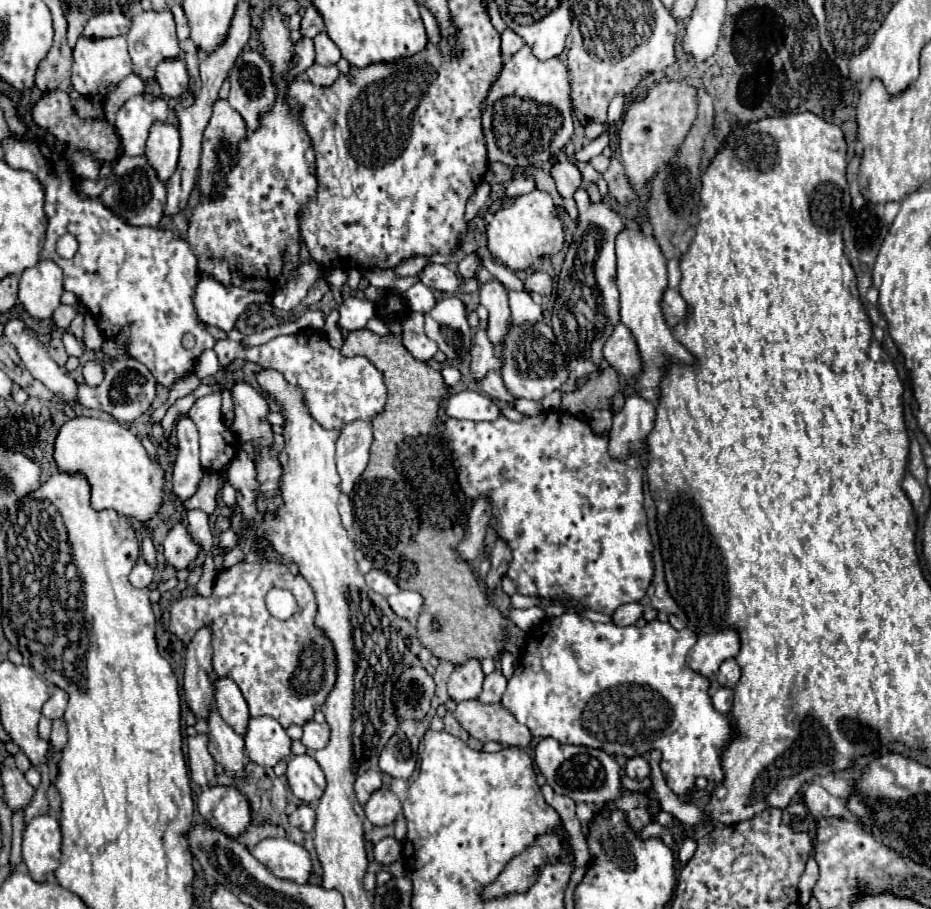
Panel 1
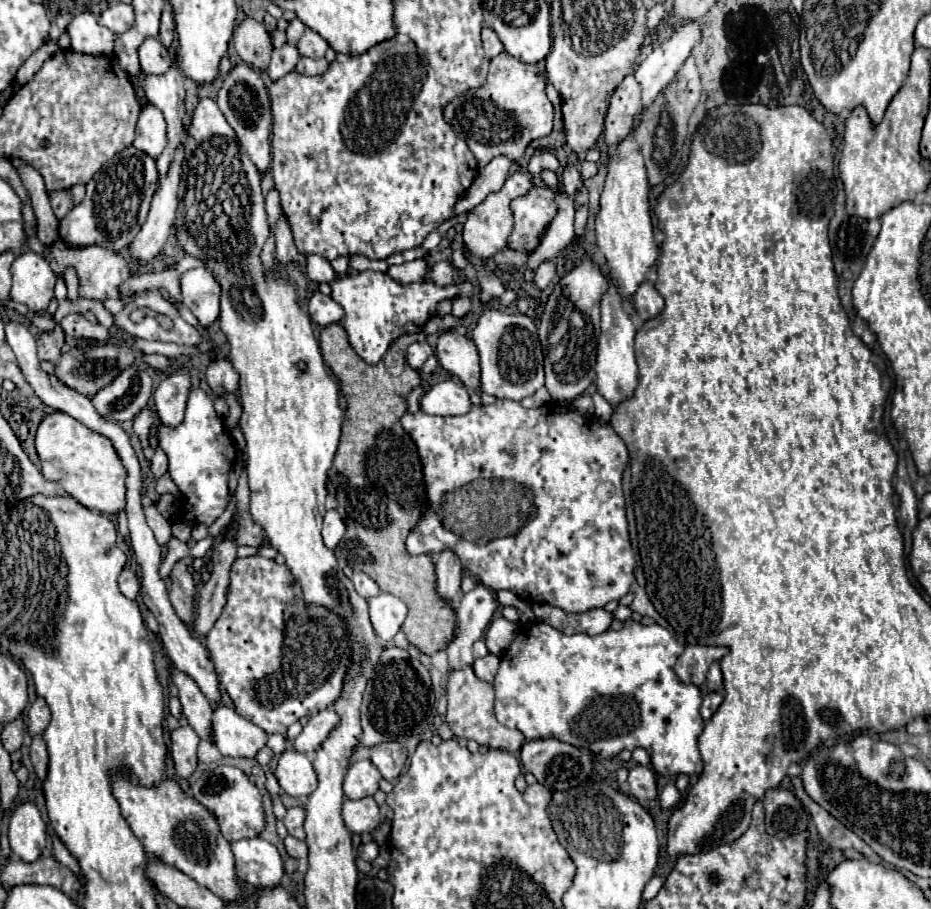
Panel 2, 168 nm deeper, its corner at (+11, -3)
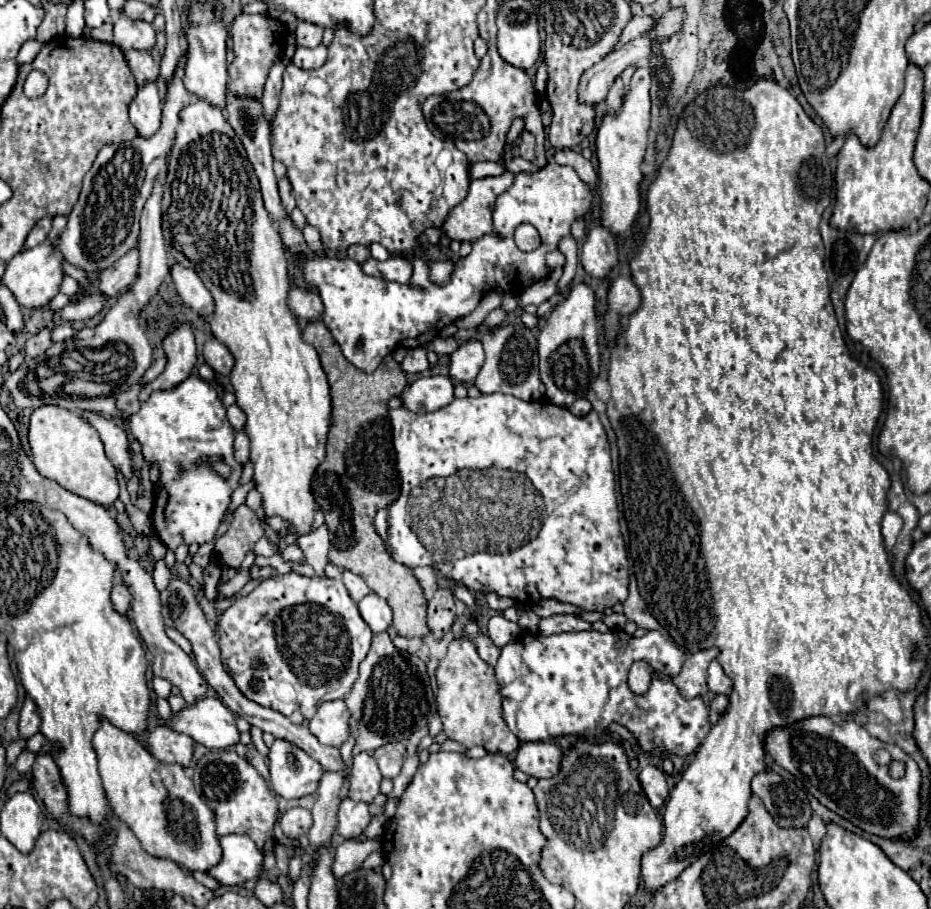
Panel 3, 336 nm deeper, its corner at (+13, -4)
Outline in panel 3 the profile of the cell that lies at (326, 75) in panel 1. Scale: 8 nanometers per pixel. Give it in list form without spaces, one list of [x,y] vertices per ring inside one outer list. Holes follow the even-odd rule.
[[[319,45],[315,49],[303,49],[303,47],[297,47],[295,55],[293,55],[293,65],[301,67],[301,69],[317,69],[325,63],[327,59],[327,47]]]

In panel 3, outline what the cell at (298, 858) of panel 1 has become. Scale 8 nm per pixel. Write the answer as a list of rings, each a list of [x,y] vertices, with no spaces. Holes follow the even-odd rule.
[[[225,835],[219,841],[223,847],[223,861],[215,869],[209,869],[211,877],[215,877],[221,885],[227,885],[227,887],[263,877],[263,873],[265,873],[263,871],[263,853],[251,837],[247,837],[247,835]]]

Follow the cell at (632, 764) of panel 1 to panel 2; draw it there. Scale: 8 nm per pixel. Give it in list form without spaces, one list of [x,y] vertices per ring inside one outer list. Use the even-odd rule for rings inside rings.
[[[633,766],[629,772],[629,792],[637,798],[637,800],[653,800],[657,798],[657,778],[655,772],[647,766]]]

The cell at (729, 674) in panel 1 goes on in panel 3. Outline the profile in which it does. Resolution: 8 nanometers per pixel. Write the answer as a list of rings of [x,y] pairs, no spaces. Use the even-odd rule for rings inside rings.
[[[711,661],[709,665],[707,685],[709,685],[709,691],[713,693],[723,693],[723,695],[731,693],[731,679],[723,673],[723,667],[717,661]]]

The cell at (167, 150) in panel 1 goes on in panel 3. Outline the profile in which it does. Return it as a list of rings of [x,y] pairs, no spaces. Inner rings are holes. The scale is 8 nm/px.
[[[147,83],[139,87],[135,99],[129,105],[129,117],[135,125],[139,137],[151,137],[161,127],[161,95],[157,89],[157,83]]]

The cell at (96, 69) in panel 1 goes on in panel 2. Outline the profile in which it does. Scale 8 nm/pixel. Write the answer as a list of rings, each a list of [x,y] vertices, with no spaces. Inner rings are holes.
[[[83,12],[77,14],[71,24],[67,26],[67,32],[71,36],[71,50],[81,54],[111,54],[115,34],[109,32],[109,28],[97,24],[97,14]]]

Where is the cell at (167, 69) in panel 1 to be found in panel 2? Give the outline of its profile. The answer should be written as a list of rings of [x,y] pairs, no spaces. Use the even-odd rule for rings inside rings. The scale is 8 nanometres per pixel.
[[[149,38],[143,40],[139,52],[139,62],[141,62],[141,70],[145,74],[165,74],[171,66],[171,56],[169,50],[157,40],[157,38]]]

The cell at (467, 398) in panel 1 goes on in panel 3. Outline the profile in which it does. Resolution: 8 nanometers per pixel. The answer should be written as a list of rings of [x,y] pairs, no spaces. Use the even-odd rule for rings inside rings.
[[[431,375],[431,377],[421,377],[415,383],[411,383],[403,393],[403,405],[409,411],[415,413],[431,413],[437,409],[447,407],[455,395],[455,387],[449,377],[443,375]]]

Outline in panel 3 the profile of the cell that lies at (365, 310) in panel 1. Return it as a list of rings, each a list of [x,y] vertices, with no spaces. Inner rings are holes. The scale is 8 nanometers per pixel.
[[[293,287],[289,293],[289,307],[297,317],[307,319],[307,321],[321,319],[325,313],[325,305],[323,305],[321,297],[317,293],[313,293],[311,289]]]

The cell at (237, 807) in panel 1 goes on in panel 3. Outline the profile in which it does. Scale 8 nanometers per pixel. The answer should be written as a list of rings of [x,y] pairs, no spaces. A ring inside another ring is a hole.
[[[211,751],[199,759],[193,775],[195,791],[203,803],[207,803],[217,821],[217,835],[249,835],[259,849],[263,849],[265,839],[273,837],[273,825],[277,821],[277,801],[271,795],[265,779],[249,765],[247,759],[239,757],[235,751]]]

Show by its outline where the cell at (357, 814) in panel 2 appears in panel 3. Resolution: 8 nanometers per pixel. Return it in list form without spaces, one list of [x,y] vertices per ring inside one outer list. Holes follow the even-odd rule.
[[[343,799],[337,813],[337,835],[345,839],[357,839],[371,821],[369,803],[357,803],[353,799]]]

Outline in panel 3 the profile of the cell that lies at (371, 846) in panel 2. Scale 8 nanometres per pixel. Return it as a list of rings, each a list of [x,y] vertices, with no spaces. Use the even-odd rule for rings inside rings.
[[[347,839],[337,845],[333,873],[335,877],[343,877],[363,865],[363,861],[373,853],[381,851],[379,839]]]

